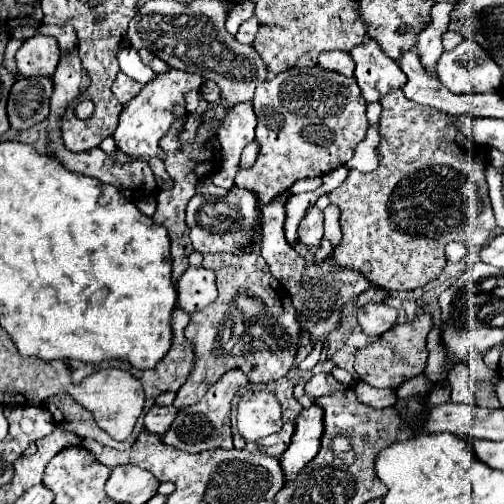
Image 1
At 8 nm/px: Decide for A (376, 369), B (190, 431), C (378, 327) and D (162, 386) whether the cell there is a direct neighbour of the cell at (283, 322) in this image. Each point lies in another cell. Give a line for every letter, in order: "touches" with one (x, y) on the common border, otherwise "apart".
A: apart
B: touches (211, 386)
C: apart
D: touches (192, 351)

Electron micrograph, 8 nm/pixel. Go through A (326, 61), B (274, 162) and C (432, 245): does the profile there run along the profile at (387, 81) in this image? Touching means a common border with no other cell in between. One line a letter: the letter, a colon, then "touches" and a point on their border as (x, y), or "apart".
A: touches (353, 62)
B: touches (360, 89)
C: touches (389, 92)

